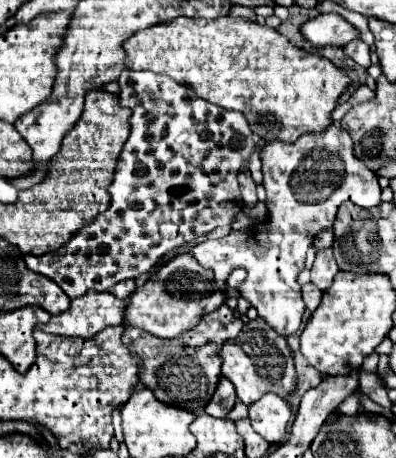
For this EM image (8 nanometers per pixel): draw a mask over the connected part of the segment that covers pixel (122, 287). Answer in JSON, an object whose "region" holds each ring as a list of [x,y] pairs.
{"region":[[[126,279],[126,281],[118,283],[116,287],[112,287],[112,293],[114,293],[114,295],[118,295],[118,297],[122,297],[122,299],[126,299],[126,297],[130,297],[130,295],[132,295],[132,291],[134,291],[134,289],[136,289],[134,281],[132,281],[132,279]]]}

